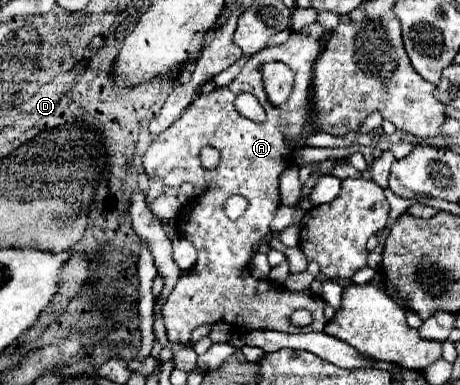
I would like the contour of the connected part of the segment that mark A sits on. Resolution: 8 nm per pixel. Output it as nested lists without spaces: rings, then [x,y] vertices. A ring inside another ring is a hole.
[[[310,24],[300,32],[292,32],[288,42],[282,46],[256,52],[228,86],[216,88],[210,94],[198,94],[184,114],[168,130],[158,134],[148,146],[142,160],[144,172],[148,176],[160,178],[168,186],[179,187],[183,183],[190,183],[204,188],[202,194],[190,204],[182,206],[178,214],[178,232],[196,246],[198,260],[188,274],[180,276],[176,288],[164,302],[162,314],[170,342],[186,344],[196,326],[214,324],[220,320],[232,324],[235,330],[248,328],[289,334],[324,330],[326,318],[320,296],[276,290],[270,282],[252,278],[246,268],[254,246],[258,246],[260,240],[266,240],[270,234],[270,220],[280,206],[278,178],[284,168],[288,168],[294,154],[292,142],[298,136],[314,130],[310,124],[310,84],[314,62],[322,50],[324,34],[326,30],[320,24]],[[266,62],[284,62],[296,76],[292,96],[280,108],[268,102],[262,86],[262,66]],[[242,92],[250,92],[258,98],[266,110],[266,122],[256,124],[236,112],[234,100]],[[204,146],[214,146],[220,152],[220,164],[212,170],[200,164],[200,150]],[[232,194],[242,194],[250,202],[244,216],[234,222],[224,214],[224,202]],[[304,308],[312,314],[312,324],[304,328],[292,326],[292,312]]]

